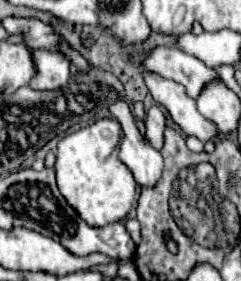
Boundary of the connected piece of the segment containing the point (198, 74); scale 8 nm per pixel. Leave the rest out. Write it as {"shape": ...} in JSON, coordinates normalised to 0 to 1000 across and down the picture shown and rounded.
{"shape":[[[664,164],[598,206],[598,242],[656,256],[680,278],[705,278],[755,299],[788,349],[822,349],[822,327],[871,299],[871,285],[913,285],[913,263],[880,242],[855,242],[838,214],[755,185],[747,171]]]}

